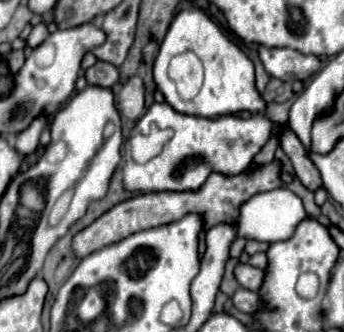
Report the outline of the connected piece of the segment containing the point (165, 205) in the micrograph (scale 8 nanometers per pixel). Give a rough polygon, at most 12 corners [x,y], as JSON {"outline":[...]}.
{"outline":[[279,163],[213,173],[197,193],[145,193],[75,233],[83,259],[137,231],[201,213],[205,229],[281,187]]}

